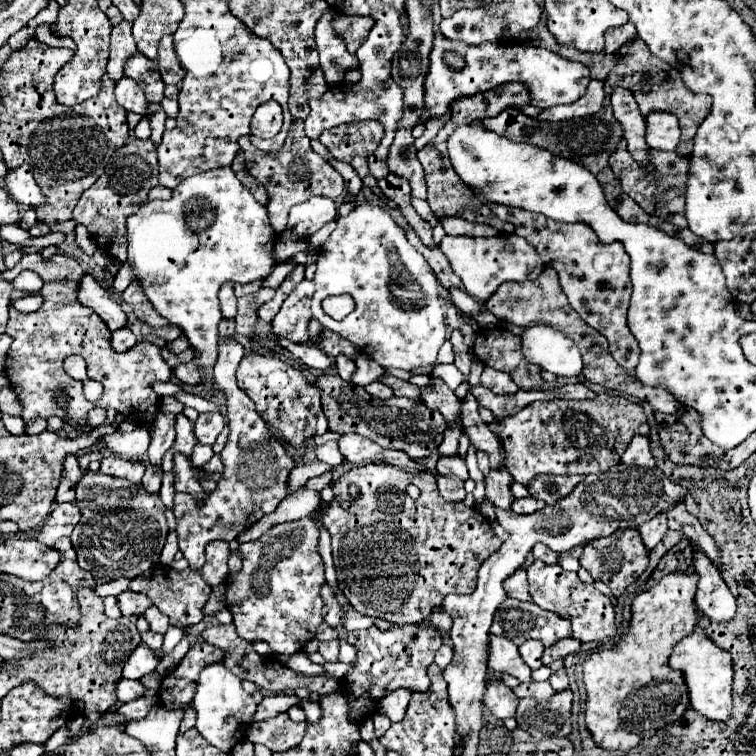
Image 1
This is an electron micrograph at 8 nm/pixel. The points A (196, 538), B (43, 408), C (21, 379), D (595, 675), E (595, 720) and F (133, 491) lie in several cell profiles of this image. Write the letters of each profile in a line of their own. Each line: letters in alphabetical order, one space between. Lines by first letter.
A
B C
D E
F

